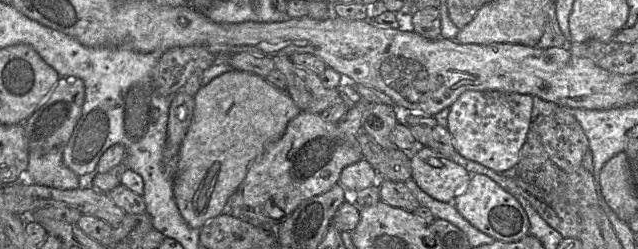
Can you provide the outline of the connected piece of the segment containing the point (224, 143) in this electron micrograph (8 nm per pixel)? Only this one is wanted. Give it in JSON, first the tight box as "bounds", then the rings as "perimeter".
{"bounds":[173,70,301,230],"perimeter":[[[239,70],[217,76],[201,86],[193,98],[193,116],[180,145],[179,161],[173,178],[173,196],[184,222],[191,229],[198,230],[207,220],[223,212],[229,197],[244,180],[253,161],[269,143],[284,135],[288,123],[301,110],[286,90],[270,84],[262,76]]]}

